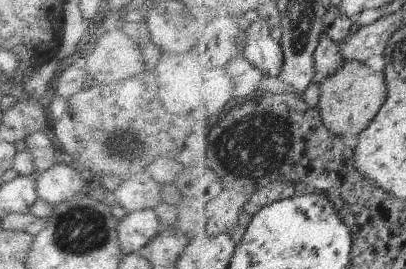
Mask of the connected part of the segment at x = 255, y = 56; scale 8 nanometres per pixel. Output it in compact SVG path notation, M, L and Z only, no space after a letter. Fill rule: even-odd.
M260 19L246 33L245 58L268 76L281 79L285 65L285 50L281 41L272 38L271 26Z

